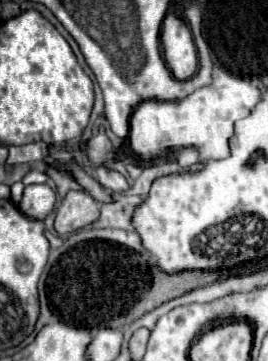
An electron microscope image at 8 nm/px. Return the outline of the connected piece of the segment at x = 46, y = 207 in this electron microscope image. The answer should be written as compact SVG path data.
M29 184L23 190L19 206L25 214L43 220L55 208L55 200L57 196L49 184Z

